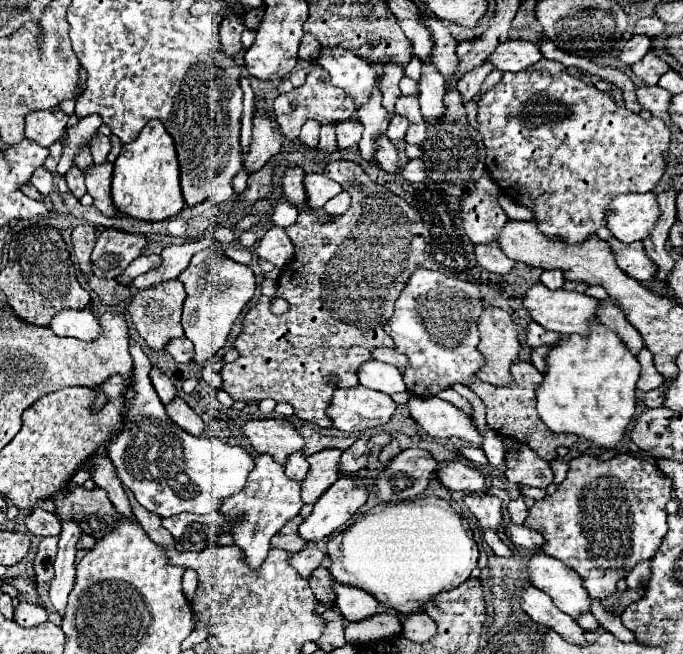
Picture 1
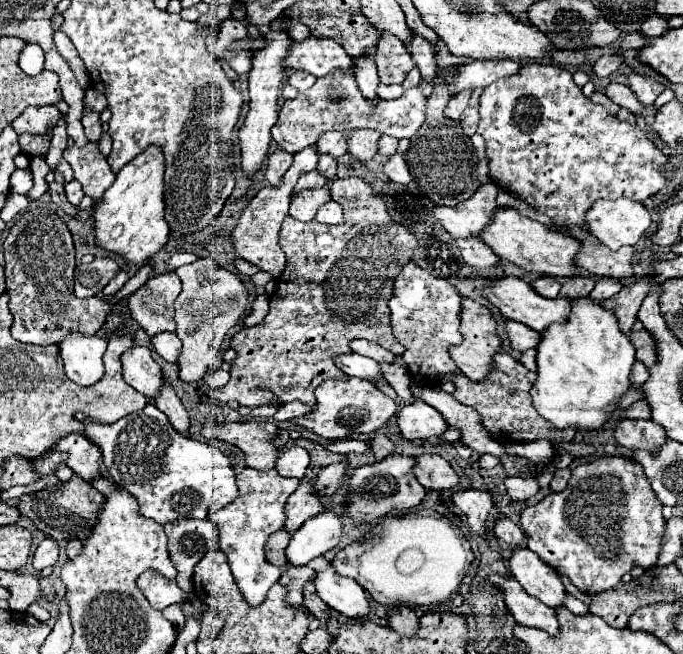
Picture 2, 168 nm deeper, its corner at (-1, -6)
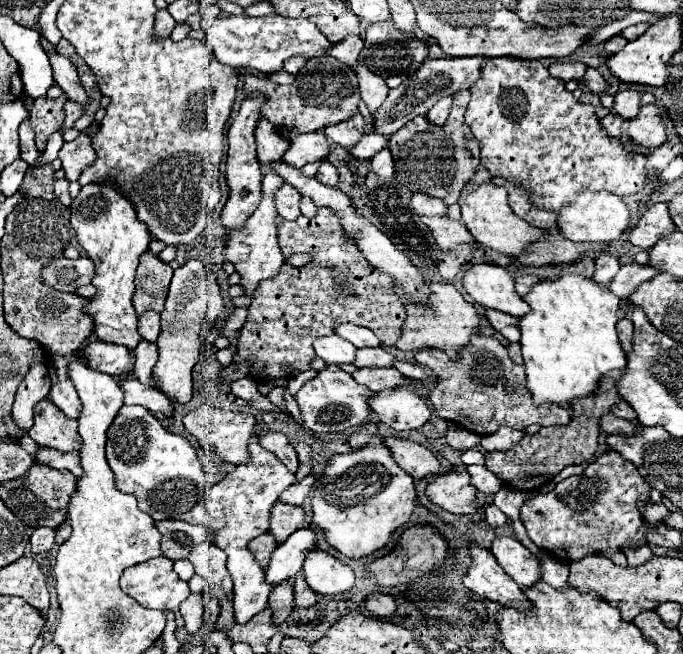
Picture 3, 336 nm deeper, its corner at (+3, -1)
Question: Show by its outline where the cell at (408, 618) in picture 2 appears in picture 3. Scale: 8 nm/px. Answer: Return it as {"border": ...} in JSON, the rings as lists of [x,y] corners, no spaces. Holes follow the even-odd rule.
{"border":[[[375,594],[367,598],[367,610],[371,610],[379,618],[391,618],[397,612],[397,602],[391,594]]]}

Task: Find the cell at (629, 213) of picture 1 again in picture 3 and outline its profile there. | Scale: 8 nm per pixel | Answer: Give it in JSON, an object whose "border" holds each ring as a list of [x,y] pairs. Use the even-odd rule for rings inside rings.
{"border":[[[585,190],[577,196],[577,200],[573,204],[569,204],[569,208],[563,208],[559,212],[557,224],[559,224],[561,234],[573,242],[607,244],[607,242],[617,240],[627,230],[627,226],[631,224],[631,212],[629,212],[627,204],[611,192],[589,192],[589,190]]]}

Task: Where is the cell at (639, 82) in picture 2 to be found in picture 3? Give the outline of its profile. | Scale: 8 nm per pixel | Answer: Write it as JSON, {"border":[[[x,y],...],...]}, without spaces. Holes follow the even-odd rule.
{"border":[[[621,90],[615,96],[615,104],[613,104],[611,112],[617,112],[619,116],[625,116],[627,120],[631,120],[641,110],[641,96],[643,96],[643,92],[639,92],[639,90]]]}

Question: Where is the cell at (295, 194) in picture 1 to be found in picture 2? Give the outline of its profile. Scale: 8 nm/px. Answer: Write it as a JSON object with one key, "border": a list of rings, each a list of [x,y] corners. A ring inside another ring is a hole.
{"border":[[[277,147],[277,149],[269,155],[265,179],[267,179],[271,185],[281,185],[285,171],[291,167],[291,161],[293,161],[293,155],[287,153],[285,149]]]}

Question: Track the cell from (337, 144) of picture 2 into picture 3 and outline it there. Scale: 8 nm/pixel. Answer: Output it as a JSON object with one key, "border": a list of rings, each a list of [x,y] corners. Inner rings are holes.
{"border":[[[309,132],[309,134],[301,134],[297,142],[295,140],[291,142],[289,150],[283,156],[283,162],[287,162],[293,168],[301,168],[303,164],[319,162],[327,158],[329,152],[331,152],[331,146],[327,138],[321,132]]]}

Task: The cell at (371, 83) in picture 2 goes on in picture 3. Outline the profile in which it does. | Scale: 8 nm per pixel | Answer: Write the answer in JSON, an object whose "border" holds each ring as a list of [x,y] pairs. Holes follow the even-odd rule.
{"border":[[[349,36],[349,38],[333,44],[333,50],[329,50],[329,56],[341,60],[347,66],[357,66],[361,50],[363,50],[363,40],[359,36]]]}

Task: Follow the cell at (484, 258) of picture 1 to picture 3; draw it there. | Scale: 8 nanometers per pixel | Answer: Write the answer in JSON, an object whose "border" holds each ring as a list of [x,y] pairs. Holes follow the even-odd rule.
{"border":[[[423,216],[423,222],[431,228],[437,244],[445,250],[457,250],[463,244],[473,244],[475,238],[471,232],[465,228],[465,224],[451,220],[451,218],[427,218]]]}

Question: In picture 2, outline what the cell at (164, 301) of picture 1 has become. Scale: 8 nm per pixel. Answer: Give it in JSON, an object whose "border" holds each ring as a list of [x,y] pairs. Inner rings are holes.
{"border":[[[169,271],[151,277],[141,289],[129,297],[129,309],[133,319],[145,329],[149,337],[161,331],[175,331],[173,301],[181,293],[181,281],[177,273]]]}

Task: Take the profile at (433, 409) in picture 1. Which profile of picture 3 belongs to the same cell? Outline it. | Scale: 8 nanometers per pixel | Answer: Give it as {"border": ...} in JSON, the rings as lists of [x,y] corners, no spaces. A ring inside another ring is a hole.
{"border":[[[409,388],[381,390],[369,400],[369,406],[393,430],[417,430],[431,418],[427,402]]]}

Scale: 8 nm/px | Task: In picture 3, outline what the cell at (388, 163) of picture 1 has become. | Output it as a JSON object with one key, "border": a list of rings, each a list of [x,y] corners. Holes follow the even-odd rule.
{"border":[[[359,114],[359,116],[353,116],[353,120],[345,120],[345,124],[333,124],[329,128],[325,128],[323,132],[331,142],[349,150],[367,132],[367,124],[365,124],[365,118]]]}

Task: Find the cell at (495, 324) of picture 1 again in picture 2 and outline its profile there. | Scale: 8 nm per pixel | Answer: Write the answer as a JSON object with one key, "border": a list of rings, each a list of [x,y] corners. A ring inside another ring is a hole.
{"border":[[[463,297],[463,301],[461,301],[461,325],[459,325],[463,341],[459,345],[453,345],[453,349],[449,349],[449,355],[453,357],[459,371],[473,381],[485,379],[489,369],[493,369],[493,355],[501,349],[501,341],[499,341],[495,329],[497,329],[497,323],[495,323],[491,311],[485,305],[473,301],[469,297]]]}

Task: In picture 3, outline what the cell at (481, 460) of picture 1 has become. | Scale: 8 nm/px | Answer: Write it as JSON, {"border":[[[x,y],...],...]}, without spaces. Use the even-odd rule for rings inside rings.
{"border":[[[455,428],[455,430],[447,430],[447,444],[451,448],[457,448],[457,450],[467,450],[467,448],[475,448],[479,446],[481,442],[481,436],[471,432],[471,430],[465,430],[465,428]]]}

